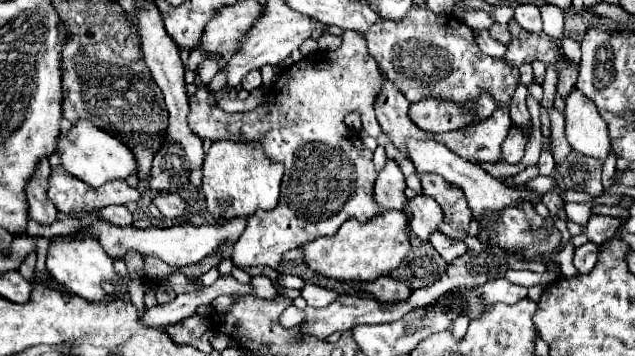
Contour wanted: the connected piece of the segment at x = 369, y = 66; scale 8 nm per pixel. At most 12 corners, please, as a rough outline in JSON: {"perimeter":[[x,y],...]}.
{"perimeter":[[364,35],[284,69],[254,111],[208,105],[200,139],[260,141],[286,167],[238,267],[278,269],[372,201],[380,69]]}

